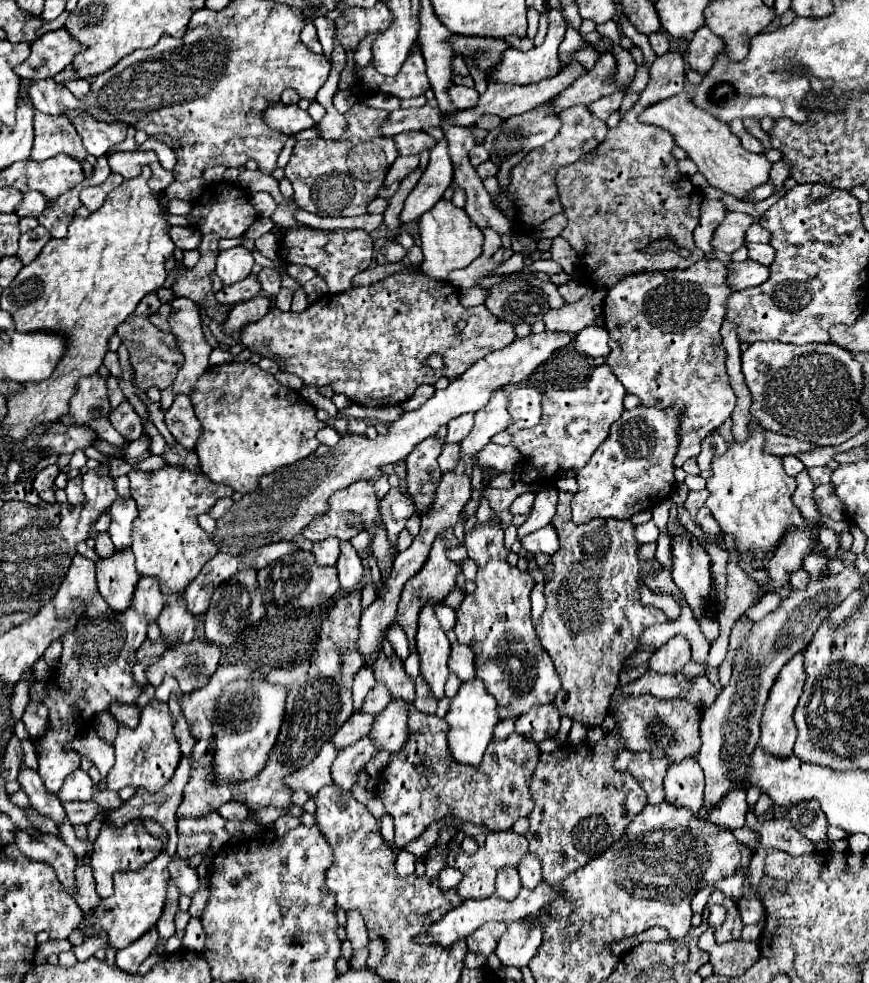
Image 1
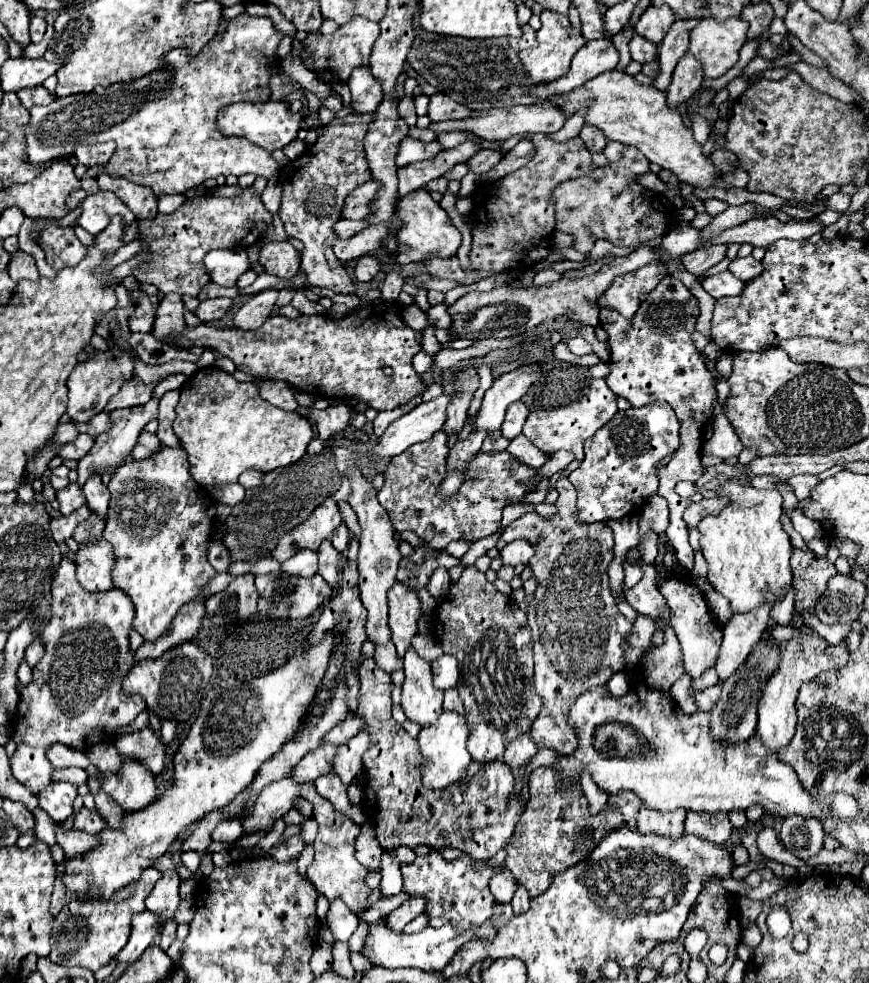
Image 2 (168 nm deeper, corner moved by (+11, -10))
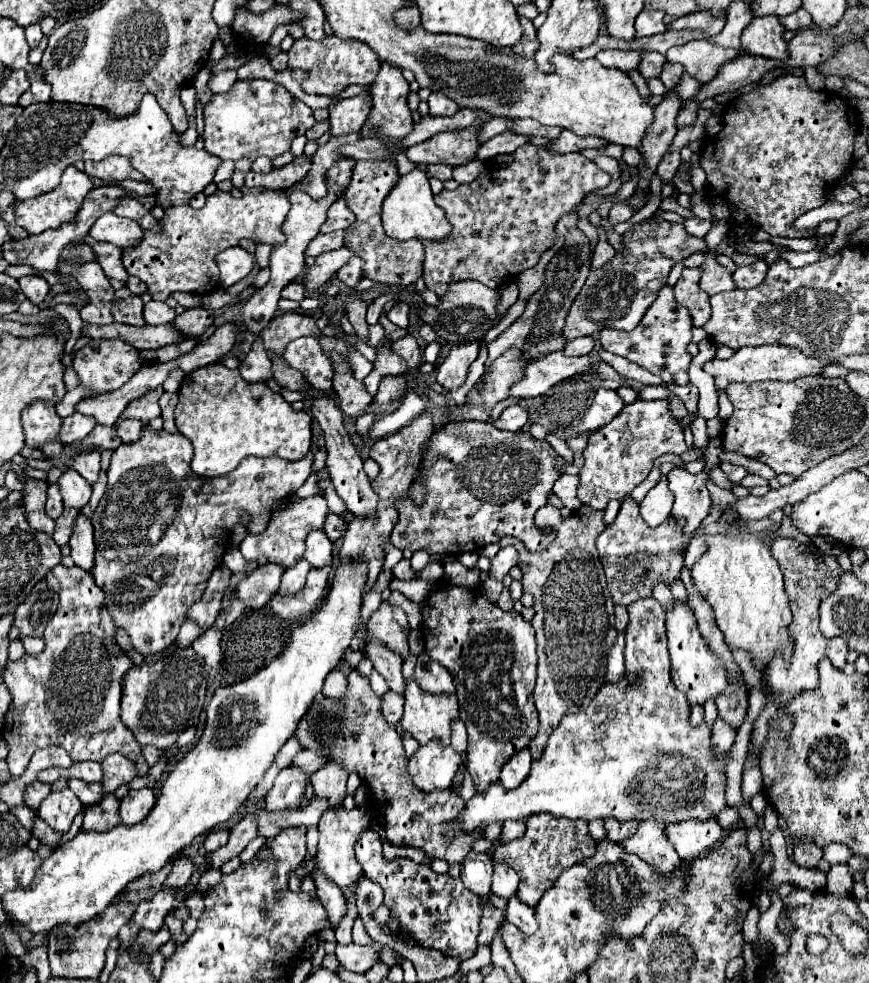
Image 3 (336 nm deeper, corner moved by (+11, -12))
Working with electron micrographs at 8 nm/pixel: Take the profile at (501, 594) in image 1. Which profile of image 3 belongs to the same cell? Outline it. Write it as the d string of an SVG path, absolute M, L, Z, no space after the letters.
M443 584L435 588L429 598L421 604L423 612L423 640L425 652L445 664L453 674L459 700L459 716L467 726L467 770L475 780L477 792L499 780L503 764L521 748L529 746L537 734L537 708L533 702L533 688L537 676L537 654L535 654L535 630L515 610L505 612L491 602L481 590L463 586Z

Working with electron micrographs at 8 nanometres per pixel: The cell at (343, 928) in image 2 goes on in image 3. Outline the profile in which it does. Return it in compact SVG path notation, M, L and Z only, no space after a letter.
M311 872L311 876L315 880L317 896L321 898L323 906L329 914L329 922L333 926L337 926L341 922L341 918L347 914L347 902L345 902L341 888L337 888L337 884L333 884L333 880L329 880L327 876L323 876L319 872Z

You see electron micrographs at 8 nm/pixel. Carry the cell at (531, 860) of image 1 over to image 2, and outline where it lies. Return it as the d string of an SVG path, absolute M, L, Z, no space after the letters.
M519 886L513 900L511 900L511 906L513 906L513 912L515 914L525 914L529 910L529 892L525 890L525 886Z

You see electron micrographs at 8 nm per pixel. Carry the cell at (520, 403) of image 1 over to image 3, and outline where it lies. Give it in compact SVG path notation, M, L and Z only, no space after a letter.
M515 404L515 406L509 406L509 408L505 408L505 410L501 412L499 420L495 422L495 428L519 432L519 430L527 424L527 420L529 420L529 418L527 418L525 408L521 408L519 404Z

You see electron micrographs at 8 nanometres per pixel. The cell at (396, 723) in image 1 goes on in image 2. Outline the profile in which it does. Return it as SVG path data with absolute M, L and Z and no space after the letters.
M359 732L345 746L337 748L331 772L337 774L345 786L349 786L353 782L353 778L357 778L363 772L361 756L367 748L369 748L369 734L365 734L365 732Z

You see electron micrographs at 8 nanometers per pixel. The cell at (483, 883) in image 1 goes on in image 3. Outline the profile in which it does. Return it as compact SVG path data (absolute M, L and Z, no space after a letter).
M367 828L357 840L355 856L363 866L363 874L383 888L385 904L391 908L391 914L397 916L401 930L411 930L419 946L437 948L445 956L457 956L461 960L473 956L483 914L483 898L467 890L461 878L435 874L429 866L407 858L387 862L381 852L381 838L371 828Z

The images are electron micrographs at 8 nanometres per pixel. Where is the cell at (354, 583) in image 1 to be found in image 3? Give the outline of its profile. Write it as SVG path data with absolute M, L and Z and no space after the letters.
M317 530L317 532L311 532L307 536L307 548L305 548L305 554L303 558L313 566L313 568L323 568L331 562L331 540L325 536L325 532Z

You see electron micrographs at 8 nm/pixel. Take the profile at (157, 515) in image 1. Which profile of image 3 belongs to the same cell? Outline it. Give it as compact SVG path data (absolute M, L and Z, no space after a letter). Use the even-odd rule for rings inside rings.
M145 426L145 434L137 444L121 444L113 452L111 466L107 470L107 490L101 498L95 514L93 514L93 528L95 528L95 568L93 578L97 586L101 586L107 594L107 608L113 616L113 622L123 628L135 646L137 652L143 656L159 654L167 646L171 646L179 634L181 622L187 616L189 606L201 598L207 578L211 572L222 563L222 557L229 546L229 536L239 520L239 512L247 510L251 520L244 524L251 534L260 534L267 528L269 522L269 508L273 502L285 498L289 492L297 490L305 478L311 474L313 452L303 456L301 460L286 461L278 457L259 458L251 456L243 460L229 476L205 480L193 474L191 470L193 448L191 440L183 434L169 434L165 430L153 432ZM145 574L149 574L157 584L157 590L147 600L135 598L133 590L145 590Z

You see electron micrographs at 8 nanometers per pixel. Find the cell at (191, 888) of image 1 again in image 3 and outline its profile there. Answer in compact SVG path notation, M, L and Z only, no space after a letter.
M69 780L69 788L77 794L77 798L83 802L85 808L101 802L103 788L101 788L99 782L95 782L95 784L85 784L83 780Z

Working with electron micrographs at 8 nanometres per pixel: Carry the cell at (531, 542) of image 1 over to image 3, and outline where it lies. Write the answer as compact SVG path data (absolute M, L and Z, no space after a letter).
M505 546L499 550L499 554L491 560L491 570L489 570L489 576L497 578L497 580L503 580L503 576L513 568L517 566L519 562L519 554L515 550L515 546Z

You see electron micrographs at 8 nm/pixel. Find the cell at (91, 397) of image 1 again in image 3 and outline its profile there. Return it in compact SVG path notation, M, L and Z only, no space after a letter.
M91 340L81 350L77 350L73 358L73 368L79 374L81 386L89 388L93 392L91 396L121 388L121 384L131 380L131 376L141 368L141 364L143 362L139 360L139 350L123 340Z

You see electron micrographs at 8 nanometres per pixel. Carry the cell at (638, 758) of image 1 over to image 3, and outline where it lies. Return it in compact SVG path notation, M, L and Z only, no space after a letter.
M605 818L605 830L607 830L607 838L613 840L613 842L621 842L625 838L629 838L631 834L635 834L637 830L637 822L635 820L629 820L625 824L621 824L619 820L613 820L613 818Z

